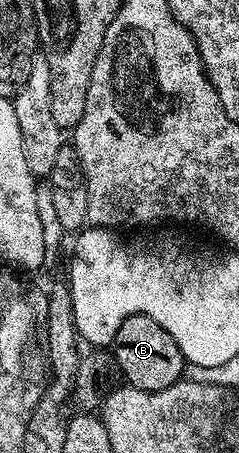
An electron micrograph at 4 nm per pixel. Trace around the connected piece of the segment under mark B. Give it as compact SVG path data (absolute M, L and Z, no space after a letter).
M131 315L122 321L118 333L111 341L111 351L124 374L123 382L139 391L161 391L179 383L183 376L180 374L186 368L184 354L182 349L178 349L174 337L170 337L170 333L166 333L158 321L150 321L150 317L145 315Z

